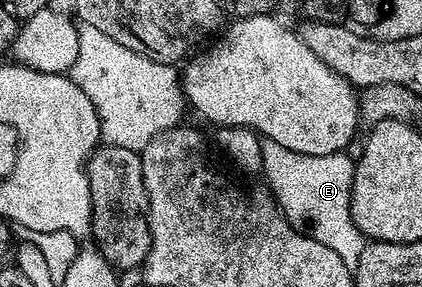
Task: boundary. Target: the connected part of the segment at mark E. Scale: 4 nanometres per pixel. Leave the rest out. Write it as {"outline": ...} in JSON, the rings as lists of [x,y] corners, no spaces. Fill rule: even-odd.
{"outline":[[[262,140],[261,143],[261,173],[269,180],[267,188],[285,218],[298,233],[307,234],[323,243],[323,247],[331,247],[331,251],[335,251],[335,255],[339,255],[351,271],[359,263],[359,255],[363,255],[367,238],[361,234],[359,227],[355,227],[355,219],[351,219],[351,183],[355,161],[349,155],[345,151],[331,155],[299,155],[299,151],[287,151],[287,147],[279,147],[279,143],[274,141]]]}

